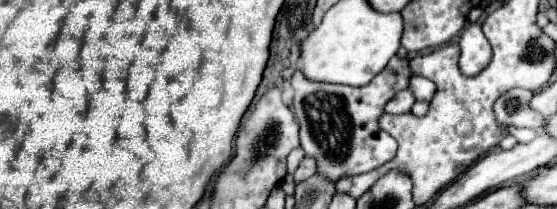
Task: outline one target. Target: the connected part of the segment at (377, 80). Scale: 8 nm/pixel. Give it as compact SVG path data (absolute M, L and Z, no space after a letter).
M394 55L364 87L312 83L300 71L294 73L292 87L296 119L300 123L300 141L306 155L316 159L318 175L336 183L340 177L372 171L396 155L396 139L378 127L378 119L382 117L386 103L400 89L406 89L412 77L410 59L398 55Z

